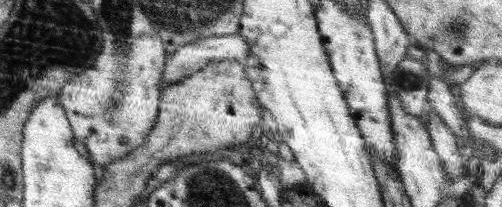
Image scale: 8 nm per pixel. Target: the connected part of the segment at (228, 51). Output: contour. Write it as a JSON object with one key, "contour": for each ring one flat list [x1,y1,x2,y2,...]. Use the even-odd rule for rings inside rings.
{"contour":[[239,32,212,36,184,45,165,62,164,76,161,77,161,89,182,81,196,73,212,61,236,59,243,61,250,55,250,44]]}

